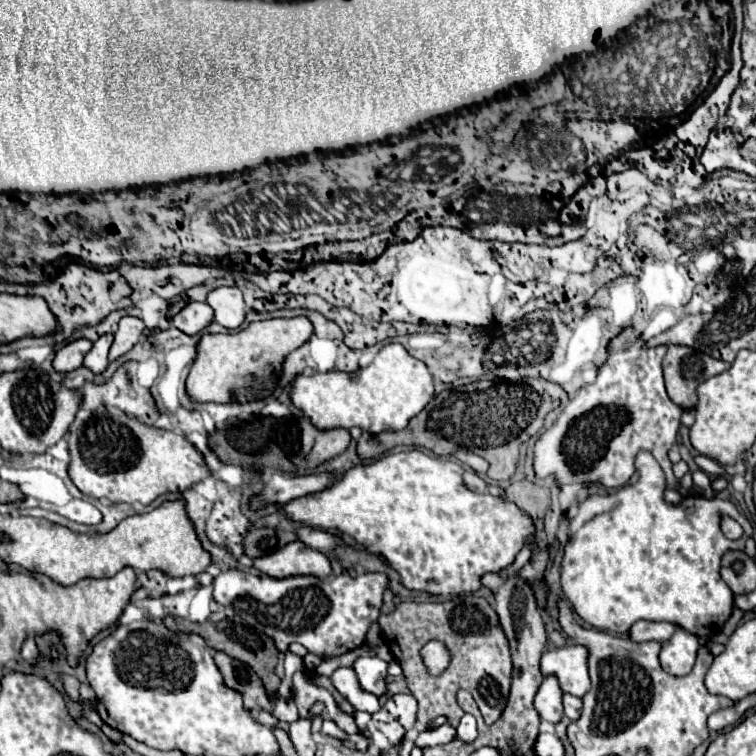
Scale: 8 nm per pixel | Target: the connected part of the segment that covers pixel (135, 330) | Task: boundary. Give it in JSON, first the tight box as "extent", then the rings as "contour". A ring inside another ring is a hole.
{"extent":[109,316,145,360],"contour":[[[125,316],[121,318],[119,322],[119,330],[115,334],[115,340],[113,340],[113,346],[111,346],[111,352],[109,352],[109,360],[117,360],[119,356],[127,354],[141,338],[145,330],[145,324],[143,320],[139,318],[133,318],[133,316]]]}

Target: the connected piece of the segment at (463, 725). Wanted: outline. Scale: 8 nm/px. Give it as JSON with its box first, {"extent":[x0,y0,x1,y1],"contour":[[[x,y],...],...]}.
{"extent":[457,714,477,742],"contour":[[[465,714],[457,726],[457,738],[463,742],[473,742],[477,738],[477,724],[471,714]]]}

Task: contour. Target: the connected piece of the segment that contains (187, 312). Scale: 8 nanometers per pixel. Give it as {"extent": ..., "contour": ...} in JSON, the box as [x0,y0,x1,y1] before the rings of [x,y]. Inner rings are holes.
{"extent":[171,302,213,336],"contour":[[[189,302],[189,304],[171,320],[171,324],[173,324],[177,330],[181,330],[181,332],[185,332],[185,334],[189,334],[189,336],[201,332],[201,330],[207,328],[211,322],[213,322],[213,308],[211,308],[209,304],[203,304],[203,302]]]}

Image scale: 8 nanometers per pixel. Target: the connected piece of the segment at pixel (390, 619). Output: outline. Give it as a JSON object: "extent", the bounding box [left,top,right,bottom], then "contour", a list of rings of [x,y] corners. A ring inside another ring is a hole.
{"extent":[379,594,511,726],"contour":[[[465,594],[443,604],[401,602],[395,606],[391,614],[381,616],[379,624],[383,628],[389,650],[403,668],[403,674],[407,678],[407,688],[419,702],[417,722],[421,726],[427,726],[437,716],[445,716],[447,722],[455,726],[463,714],[463,710],[455,702],[455,694],[459,688],[465,688],[473,694],[473,700],[477,702],[485,724],[493,724],[501,716],[501,710],[505,708],[509,696],[511,654],[505,634],[501,634],[497,614],[491,610],[485,598],[475,598],[473,594]],[[459,604],[477,604],[477,606],[459,606]],[[429,640],[441,640],[451,654],[447,670],[443,670],[439,676],[431,676],[427,672],[423,658],[419,654]]]}

